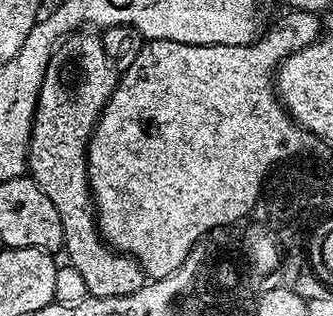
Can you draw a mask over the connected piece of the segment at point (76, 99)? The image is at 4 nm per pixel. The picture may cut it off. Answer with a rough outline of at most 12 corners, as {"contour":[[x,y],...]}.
{"contour":[[98,32],[55,46],[29,176],[61,215],[93,297],[133,295],[138,261],[100,235],[87,145],[117,71]]}

